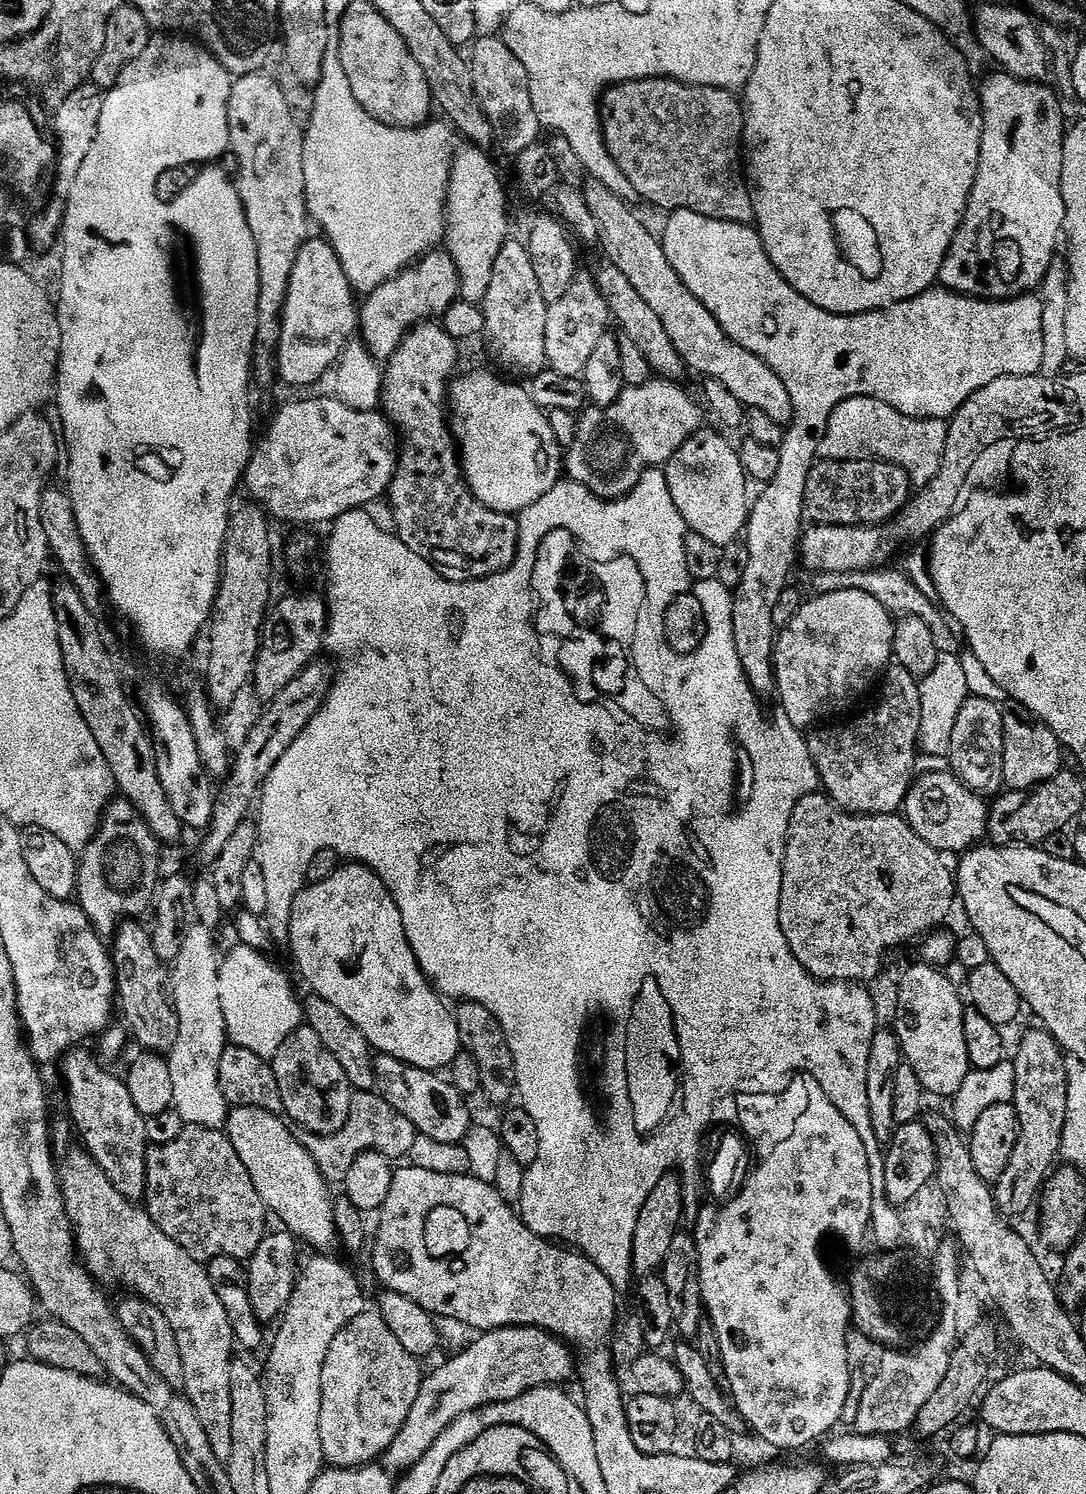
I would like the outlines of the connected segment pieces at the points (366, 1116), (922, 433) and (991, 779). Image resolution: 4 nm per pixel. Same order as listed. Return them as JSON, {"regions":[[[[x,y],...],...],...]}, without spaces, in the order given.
{"regions":[[[[375,1091],[352,1093],[350,1114],[346,1118],[346,1126],[338,1130],[333,1136],[319,1136],[313,1132],[304,1132],[302,1143],[314,1158],[320,1168],[320,1173],[329,1182],[343,1181],[346,1174],[350,1174],[350,1166],[364,1152],[380,1152],[389,1160],[396,1162],[398,1158],[407,1157],[410,1146],[414,1146],[418,1131],[409,1118],[403,1117],[398,1110],[394,1110],[389,1102]]],[[[855,396],[832,411],[828,429],[820,439],[819,459],[829,460],[887,460],[908,472],[911,483],[923,486],[936,477],[944,461],[948,424],[942,420],[913,420],[886,402],[869,396]]],[[[972,696],[967,699],[961,712],[954,722],[953,736],[950,738],[947,763],[957,781],[975,792],[978,796],[991,798],[999,788],[1005,787],[1004,782],[1004,727],[1002,726],[1002,708],[999,703],[984,700],[982,697]]]]}

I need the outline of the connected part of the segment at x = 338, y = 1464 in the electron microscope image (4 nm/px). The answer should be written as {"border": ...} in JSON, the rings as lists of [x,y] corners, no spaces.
{"border":[[[366,1310],[354,1318],[334,1338],[326,1354],[322,1370],[322,1410],[320,1411],[320,1437],[325,1461],[333,1468],[360,1468],[364,1464],[379,1461],[384,1451],[398,1438],[398,1430],[418,1398],[422,1379],[421,1361],[412,1356],[402,1342],[386,1326],[384,1317],[379,1311]]]}

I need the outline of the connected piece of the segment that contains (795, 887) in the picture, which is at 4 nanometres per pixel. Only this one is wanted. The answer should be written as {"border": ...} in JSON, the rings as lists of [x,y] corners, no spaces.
{"border":[[[824,794],[804,796],[796,803],[792,811],[792,817],[788,823],[788,844],[784,848],[784,873],[782,874],[782,894],[780,895],[780,929],[786,934],[786,942],[798,958],[798,962],[817,980],[825,982],[868,982],[880,972],[884,964],[884,955],[891,948],[900,948],[908,944],[912,939],[923,937],[925,934],[939,929],[940,924],[952,912],[952,900],[954,904],[954,872],[943,855],[931,848],[918,834],[908,821],[900,814],[887,816],[861,816],[844,811],[833,804]]]}

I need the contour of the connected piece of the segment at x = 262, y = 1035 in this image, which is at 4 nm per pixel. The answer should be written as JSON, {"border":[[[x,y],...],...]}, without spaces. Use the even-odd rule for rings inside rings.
{"border":[[[236,946],[228,957],[223,957],[218,978],[229,1041],[235,1047],[250,1050],[267,1061],[278,1054],[282,1042],[286,1042],[286,1038],[290,1038],[290,1034],[294,1034],[294,1030],[302,1024],[302,1004],[299,999],[296,1001],[289,973],[283,971],[280,984],[276,984],[276,971],[281,969],[279,963],[272,965],[272,988],[268,988],[268,966],[272,962],[263,952]],[[244,984],[248,984],[248,988],[244,988]],[[252,984],[264,984],[264,988],[252,988]]]}

